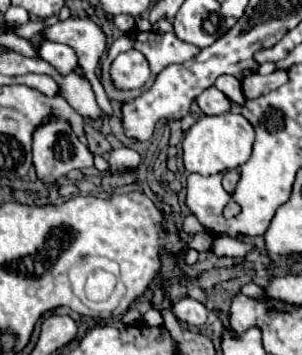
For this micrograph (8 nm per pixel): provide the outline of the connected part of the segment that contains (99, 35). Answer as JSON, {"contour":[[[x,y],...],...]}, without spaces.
{"contour":[[[69,17],[65,21],[57,21],[55,25],[47,25],[39,31],[43,41],[57,41],[57,43],[67,43],[75,49],[77,57],[79,57],[79,65],[81,69],[85,69],[85,75],[89,77],[95,95],[97,95],[97,103],[99,107],[111,115],[111,103],[97,79],[97,65],[101,55],[105,53],[105,35],[103,31],[91,21],[91,19],[79,19],[79,17]]]}

